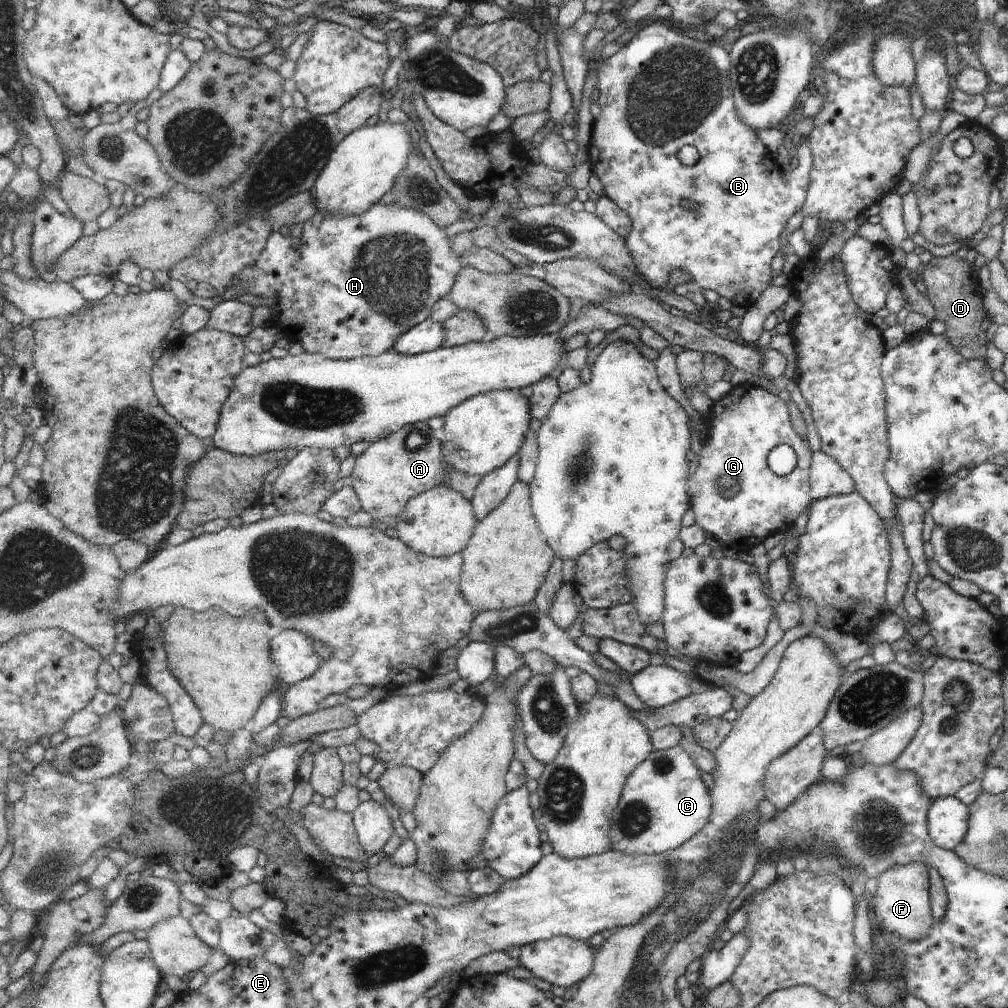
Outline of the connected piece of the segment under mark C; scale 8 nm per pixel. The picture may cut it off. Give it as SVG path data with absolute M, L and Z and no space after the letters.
M681 744L653 754L627 779L610 831L612 850L628 855L660 855L682 847L709 818L712 802L690 752Z

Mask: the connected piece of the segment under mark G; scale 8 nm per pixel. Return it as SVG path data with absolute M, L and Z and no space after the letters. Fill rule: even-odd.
M747 382L731 387L722 398L715 401L707 413L707 420L707 443L697 448L697 453L701 455L701 458L699 458L699 464L697 464L697 468L693 470L693 474L690 475L690 479L688 480L688 483L690 484L690 506L691 510L693 510L693 520L706 532L707 535L711 535L721 545L722 550L726 554L748 552L753 548L753 546L761 544L763 540L765 540L765 538L770 534L773 534L773 532L785 533L791 526L793 526L795 518L797 518L797 516L799 516L799 514L806 510L810 505L812 500L809 496L808 470L810 467L812 452L809 450L807 442L801 440L801 437L791 426L786 404L779 399L777 395L772 395L768 391L748 384ZM778 444L790 446L796 454L795 466L793 467L793 470L786 475L773 474L766 463L767 453L771 448L773 448L773 446L777 446Z

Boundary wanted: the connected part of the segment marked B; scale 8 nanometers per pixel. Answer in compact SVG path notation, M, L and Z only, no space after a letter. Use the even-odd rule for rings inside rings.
M655 21L654 23L643 27L625 46L614 54L610 54L600 65L598 74L599 97L597 104L600 107L600 115L593 121L591 128L591 139L587 148L588 159L593 174L597 175L604 184L606 195L629 214L632 220L632 231L628 237L625 237L629 253L637 263L641 276L645 282L649 282L652 287L664 289L669 285L671 272L682 270L690 276L690 281L675 286L675 290L685 298L688 298L695 304L697 309L705 310L709 308L708 303L702 297L702 291L709 288L715 291L715 294L724 296L732 305L740 306L746 309L750 307L761 291L770 284L771 272L770 262L775 254L779 253L781 242L779 237L782 234L785 223L796 210L800 210L803 204L807 185L809 171L812 165L812 156L807 142L804 142L797 148L797 167L791 169L788 180L783 180L783 174L780 166L775 162L774 156L770 154L766 147L759 141L759 138L748 126L738 117L734 109L733 90L730 88L730 82L727 82L727 68L730 68L730 58L727 58L727 52L719 46L707 44L707 42L697 42L689 34L675 30L667 22ZM690 144L699 154L698 161L691 166L687 166L679 160L679 150L683 146ZM683 200L690 200L693 208L685 210Z

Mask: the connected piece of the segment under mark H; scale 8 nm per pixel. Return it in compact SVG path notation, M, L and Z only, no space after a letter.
M377 203L361 216L351 215L343 217L339 215L324 215L318 212L309 222L303 225L300 246L298 248L293 246L291 237L288 236L286 231L273 231L266 242L266 250L262 252L262 255L255 261L253 266L247 267L242 271L241 275L233 279L234 286L236 288L246 288L244 293L260 296L259 305L267 306L269 311L273 310L273 312L270 312L270 321L279 322L279 326L284 328L285 338L291 343L299 342L302 344L305 352L319 353L334 361L348 361L359 357L376 357L393 350L395 343L401 336L429 319L435 304L441 299L449 297L450 292L453 290L455 281L458 279L458 274L462 271L464 263L452 249L450 238L447 237L443 229L428 214L418 210L406 209L395 203L389 205Z

